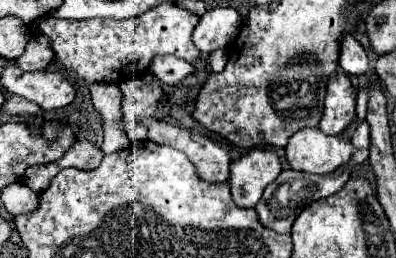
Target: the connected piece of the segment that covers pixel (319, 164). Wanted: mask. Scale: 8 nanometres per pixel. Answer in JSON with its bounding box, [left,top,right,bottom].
[286,129,352,173]

